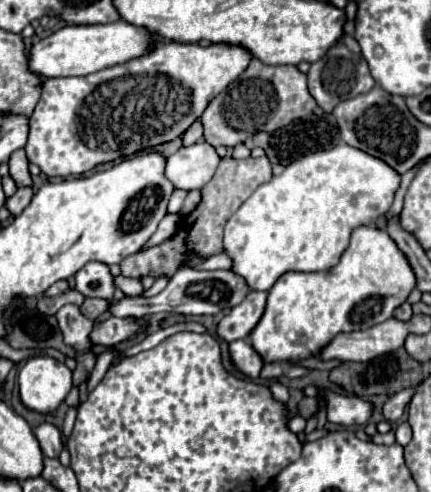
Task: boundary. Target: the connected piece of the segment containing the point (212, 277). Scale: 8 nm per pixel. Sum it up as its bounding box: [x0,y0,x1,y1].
[109,267,249,317]

